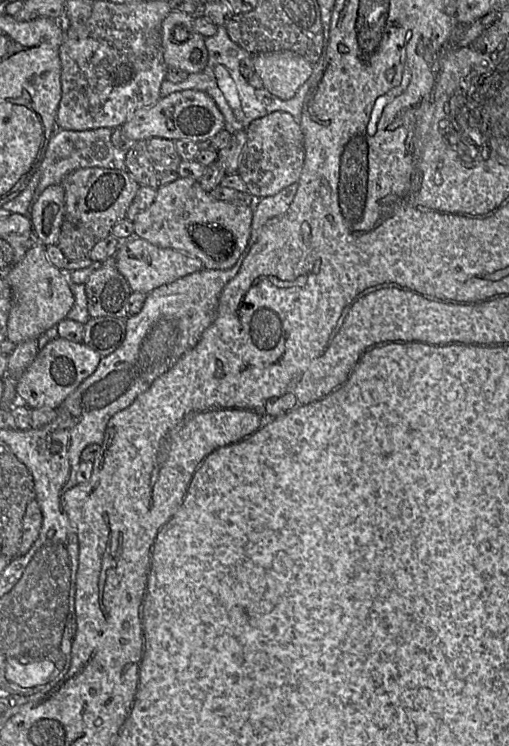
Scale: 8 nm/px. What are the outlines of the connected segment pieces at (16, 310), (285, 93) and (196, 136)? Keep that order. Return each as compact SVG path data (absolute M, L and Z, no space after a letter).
M37 244L29 249L18 264L8 275L11 287L11 306L7 322L6 339L19 345L25 341L38 339L41 335L52 330L60 321L66 319L67 314L75 303L75 297L70 288L70 280L65 271L55 267L46 254L46 246Z
M277 51L253 55L254 72L260 77L263 88L282 100L292 98L299 88L309 80L313 72L313 64L291 51Z
M189 89L161 97L154 105L136 111L119 128L124 136L134 141L159 137L200 142L216 135L224 125L224 116L212 97L204 91Z

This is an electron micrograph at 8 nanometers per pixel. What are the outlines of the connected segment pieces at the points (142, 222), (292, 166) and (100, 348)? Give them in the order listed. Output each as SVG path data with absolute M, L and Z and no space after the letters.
M179 177L156 191L154 202L132 219L134 237L197 258L205 269L223 270L237 263L251 236L253 206L216 200L195 179Z
M275 111L253 120L245 129L247 141L240 156L237 174L256 199L274 195L298 183L304 161L304 134L301 125L291 114Z
M115 317L90 318L84 324L82 342L102 357L108 356L125 339L126 319Z

